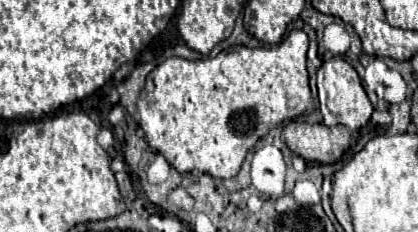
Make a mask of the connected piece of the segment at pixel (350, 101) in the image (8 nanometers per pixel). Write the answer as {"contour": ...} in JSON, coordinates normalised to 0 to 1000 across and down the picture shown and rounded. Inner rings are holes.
{"contour":[[[792,250],[792,259],[773,267],[773,284],[758,302],[758,388],[763,474],[778,543],[821,534],[840,560],[859,560],[883,526],[895,461],[888,457],[888,440],[864,371],[859,319],[821,250]]]}

